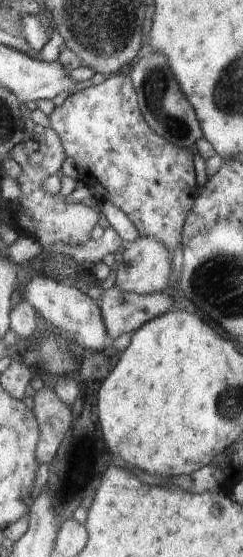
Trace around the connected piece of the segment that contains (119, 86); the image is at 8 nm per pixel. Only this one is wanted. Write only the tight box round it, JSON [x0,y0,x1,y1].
[49,71,200,257]

